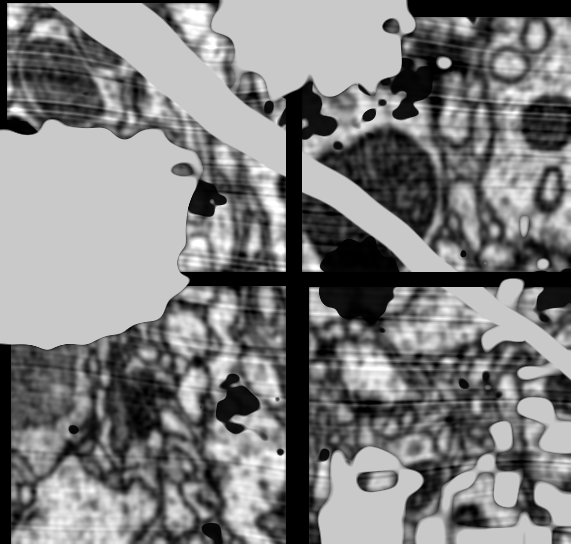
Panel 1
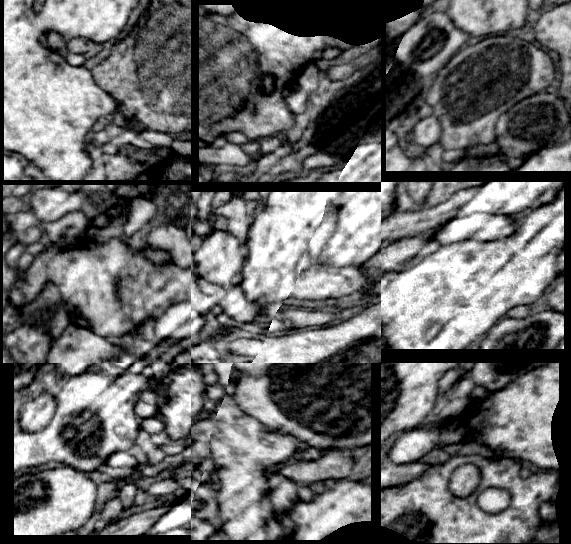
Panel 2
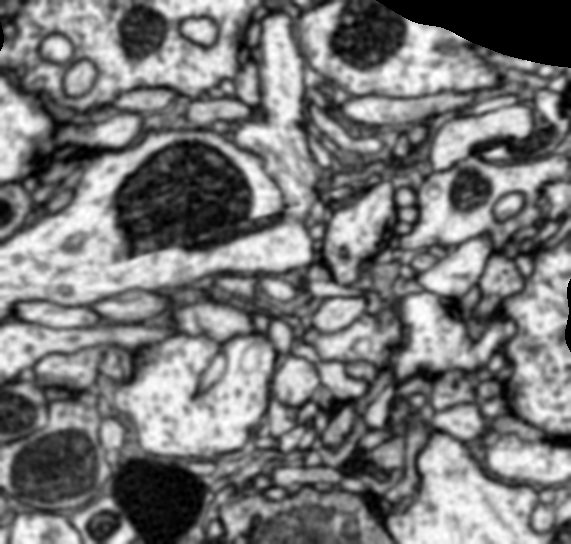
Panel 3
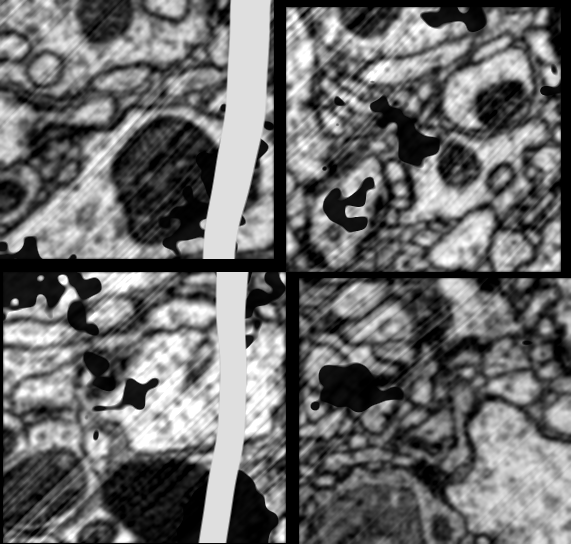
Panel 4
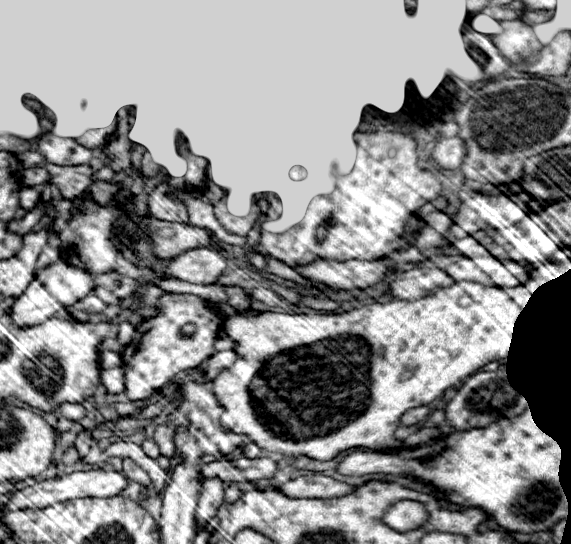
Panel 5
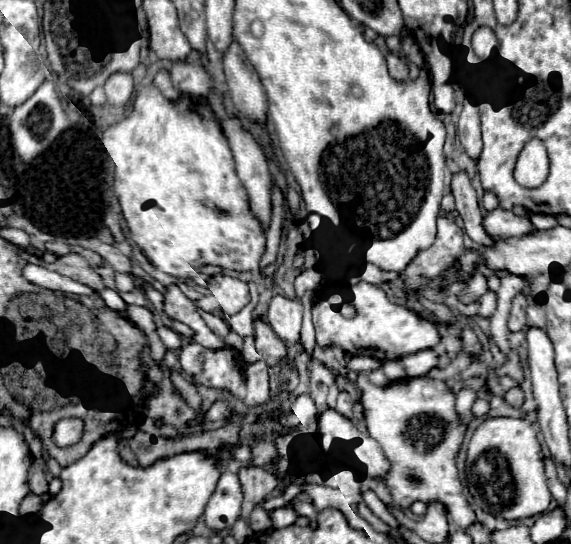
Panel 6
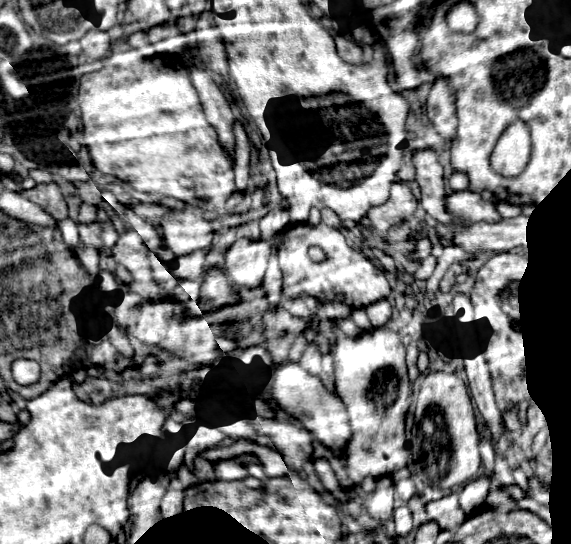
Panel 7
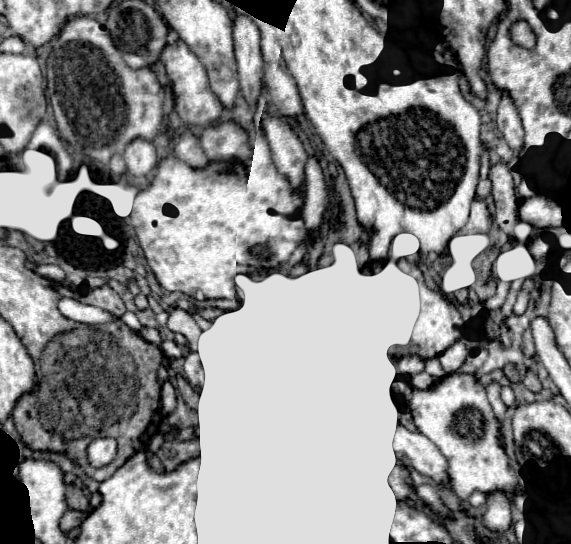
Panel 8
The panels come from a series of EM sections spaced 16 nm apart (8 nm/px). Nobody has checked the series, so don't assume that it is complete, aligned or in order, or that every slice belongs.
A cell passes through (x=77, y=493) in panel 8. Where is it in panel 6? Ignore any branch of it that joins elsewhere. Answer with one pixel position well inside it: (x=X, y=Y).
(x=36, y=477)

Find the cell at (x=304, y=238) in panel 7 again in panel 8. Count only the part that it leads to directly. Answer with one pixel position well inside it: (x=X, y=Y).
(x=429, y=325)

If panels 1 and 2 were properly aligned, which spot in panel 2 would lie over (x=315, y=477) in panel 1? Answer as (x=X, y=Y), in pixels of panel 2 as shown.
(x=97, y=335)

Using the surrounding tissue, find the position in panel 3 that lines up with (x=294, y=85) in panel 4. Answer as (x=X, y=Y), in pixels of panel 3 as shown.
(x=282, y=102)

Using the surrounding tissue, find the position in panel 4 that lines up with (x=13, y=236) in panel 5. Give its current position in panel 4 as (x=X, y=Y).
(x=546, y=285)

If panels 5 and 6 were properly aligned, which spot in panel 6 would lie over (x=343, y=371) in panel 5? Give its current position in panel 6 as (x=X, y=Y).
(x=357, y=164)

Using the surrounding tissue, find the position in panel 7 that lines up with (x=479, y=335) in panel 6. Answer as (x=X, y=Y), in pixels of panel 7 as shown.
(x=416, y=292)

